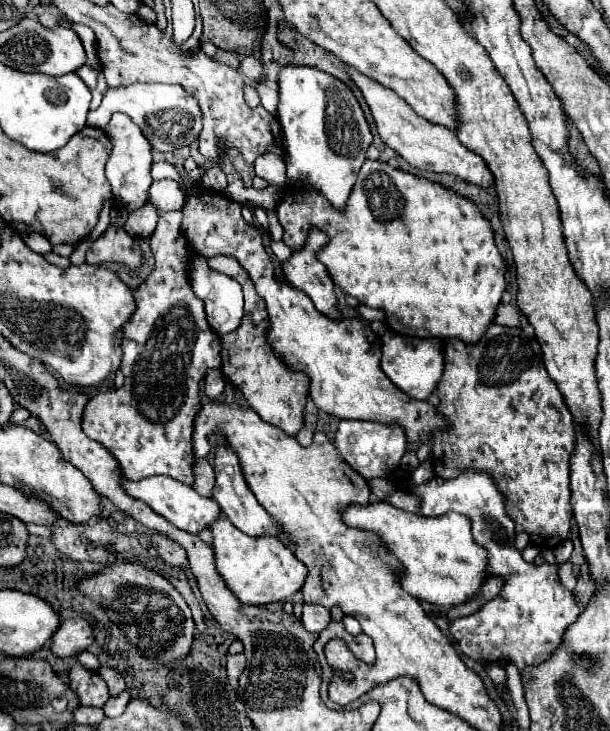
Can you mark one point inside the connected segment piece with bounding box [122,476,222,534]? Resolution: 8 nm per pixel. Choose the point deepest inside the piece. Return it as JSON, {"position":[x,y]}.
{"position":[180,504]}

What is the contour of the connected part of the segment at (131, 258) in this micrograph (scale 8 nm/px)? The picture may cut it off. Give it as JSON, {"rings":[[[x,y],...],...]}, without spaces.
{"rings":[[[108,226],[108,230],[100,236],[100,240],[94,240],[94,244],[90,246],[90,250],[86,252],[86,264],[102,264],[102,262],[122,262],[130,268],[136,268],[140,266],[140,260],[142,260],[142,254],[134,242],[132,236],[128,236],[124,232],[124,228],[120,226]]]}

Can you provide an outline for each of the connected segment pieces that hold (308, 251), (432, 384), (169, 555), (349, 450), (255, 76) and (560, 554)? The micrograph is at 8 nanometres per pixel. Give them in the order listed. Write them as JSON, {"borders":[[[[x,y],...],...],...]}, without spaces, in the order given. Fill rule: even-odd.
{"borders":[[[[312,230],[306,246],[296,250],[290,256],[290,260],[286,260],[282,264],[282,270],[294,288],[306,292],[312,298],[318,312],[322,312],[324,316],[330,316],[334,320],[342,320],[344,314],[338,308],[334,282],[328,276],[324,264],[320,264],[316,260],[316,250],[320,246],[318,242],[326,242],[326,240],[328,238],[324,232]]],[[[388,332],[382,338],[382,370],[388,374],[388,378],[410,398],[415,400],[427,400],[436,388],[440,376],[444,354],[442,354],[442,340],[440,338],[412,338],[412,336],[400,336],[394,332]]],[[[152,534],[152,544],[158,550],[158,556],[168,564],[168,566],[176,566],[176,568],[186,568],[188,566],[188,558],[186,558],[186,550],[176,544],[174,540],[162,536],[162,534]]],[[[340,420],[340,426],[334,436],[334,444],[340,450],[342,458],[366,480],[384,476],[390,470],[394,470],[408,448],[408,440],[400,424],[384,424],[372,420]]],[[[240,56],[240,64],[238,64],[238,70],[250,78],[252,82],[260,82],[262,80],[262,64],[258,58],[254,56]]],[[[568,540],[568,542],[562,542],[562,544],[558,544],[558,546],[554,548],[554,556],[556,556],[558,564],[562,564],[562,562],[570,560],[570,554],[572,554],[572,550],[574,550],[574,546],[572,546],[572,542],[570,542],[570,540]]]]}

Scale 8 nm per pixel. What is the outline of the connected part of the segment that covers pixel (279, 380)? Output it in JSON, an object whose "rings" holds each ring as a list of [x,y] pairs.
{"rings":[[[232,256],[208,258],[208,264],[210,268],[220,270],[222,274],[228,274],[230,278],[240,282],[244,290],[244,318],[250,320],[250,324],[244,322],[242,326],[238,326],[238,330],[222,336],[222,374],[244,392],[250,408],[256,410],[262,420],[278,426],[290,436],[296,436],[304,428],[304,404],[308,396],[306,374],[290,372],[266,344],[268,312],[264,308],[264,300],[258,296],[254,284],[250,282],[248,272]]]}

